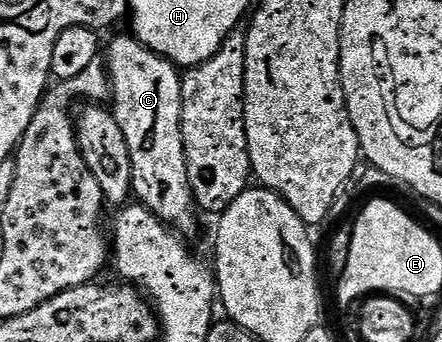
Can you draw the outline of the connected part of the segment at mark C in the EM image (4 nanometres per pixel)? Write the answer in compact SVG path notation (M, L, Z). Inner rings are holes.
M127 34L128 36L120 36L112 45L107 45L106 56L108 52L108 60L106 59L106 67L110 80L110 96L114 101L116 99L116 108L114 107L114 115L120 128L124 131L124 137L128 143L128 149L132 155L132 170L134 173L134 192L138 197L139 203L151 209L153 213L165 224L176 229L181 234L189 234L196 228L196 212L197 202L196 196L192 193L192 183L188 177L188 154L186 146L184 145L184 96L185 96L185 81L182 79L182 72L177 65L173 64L171 60L160 56L154 50L150 50L143 42L137 40L135 35Z

